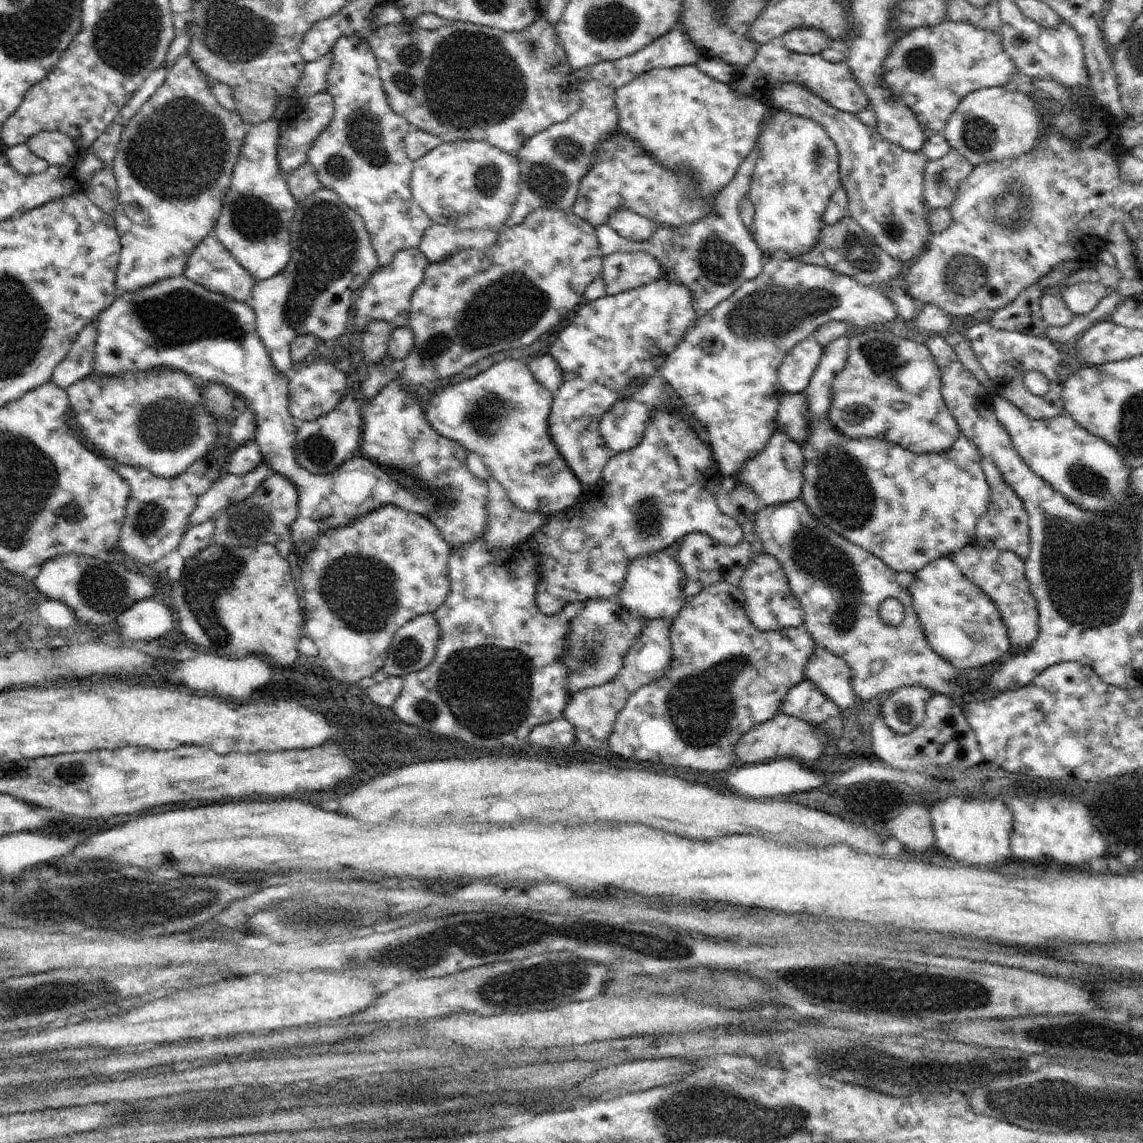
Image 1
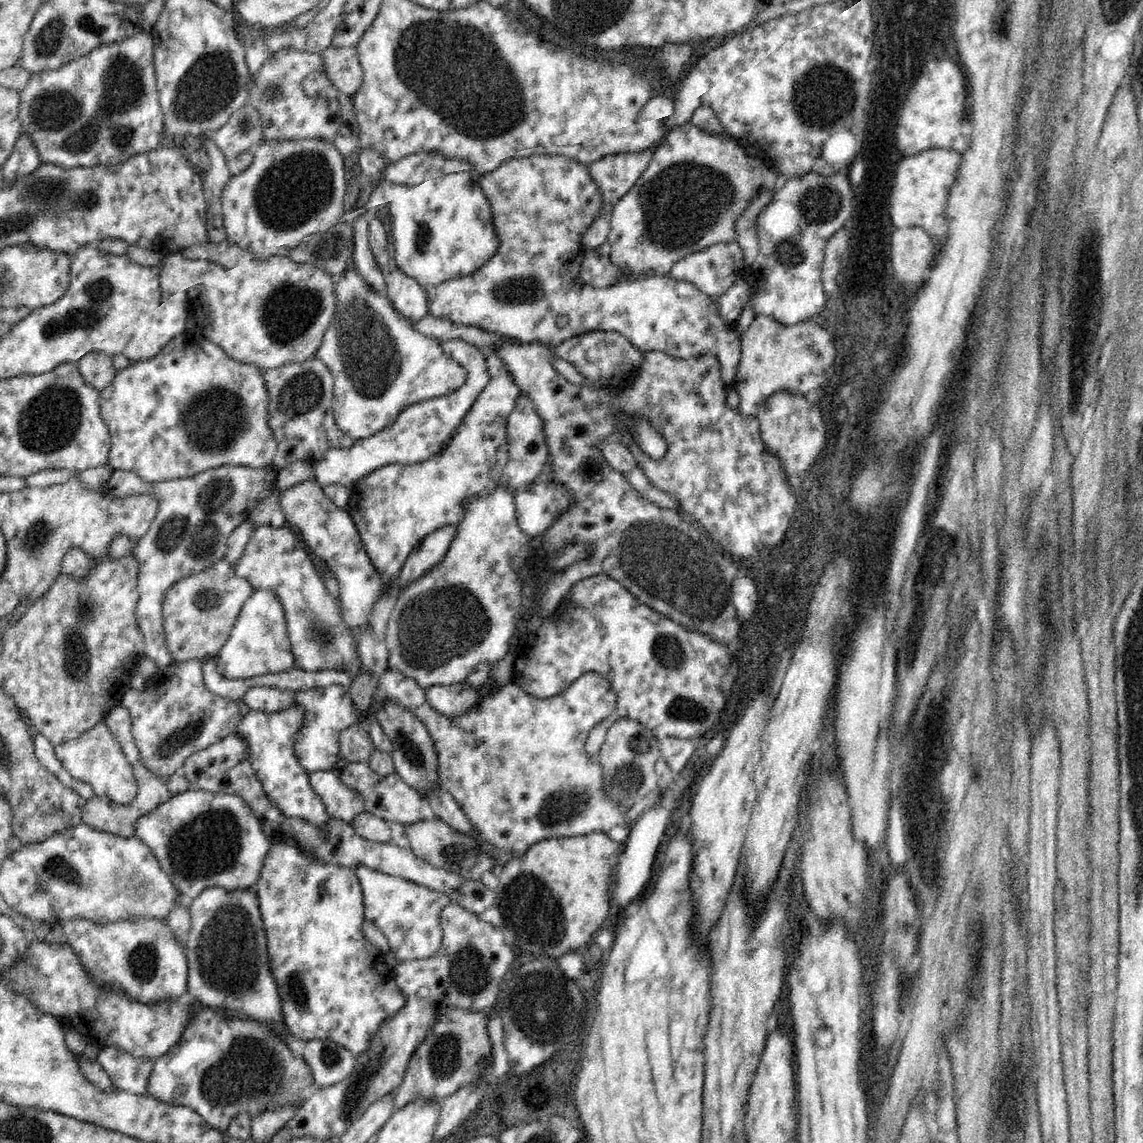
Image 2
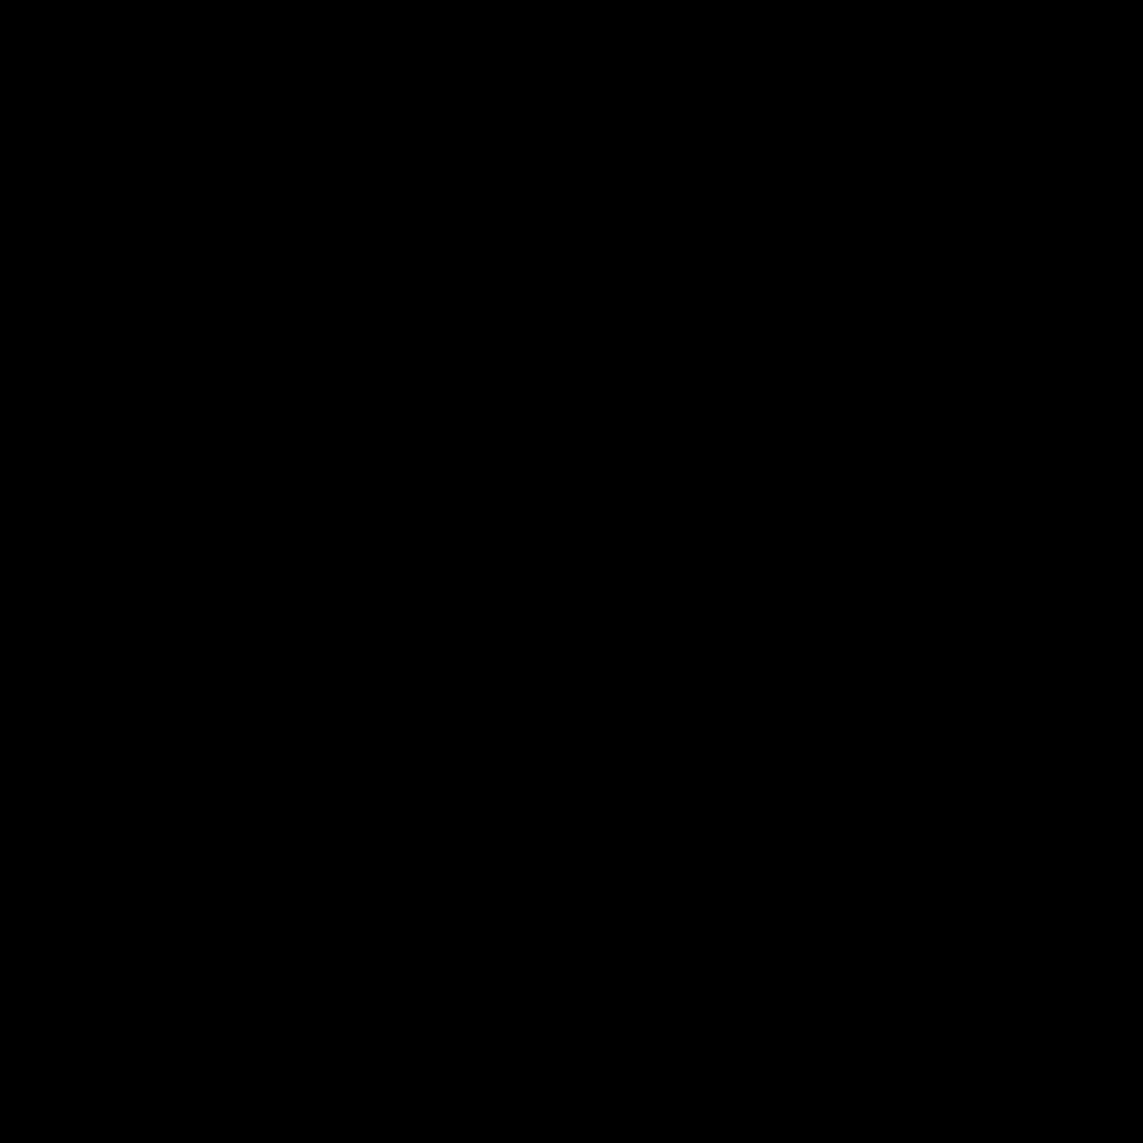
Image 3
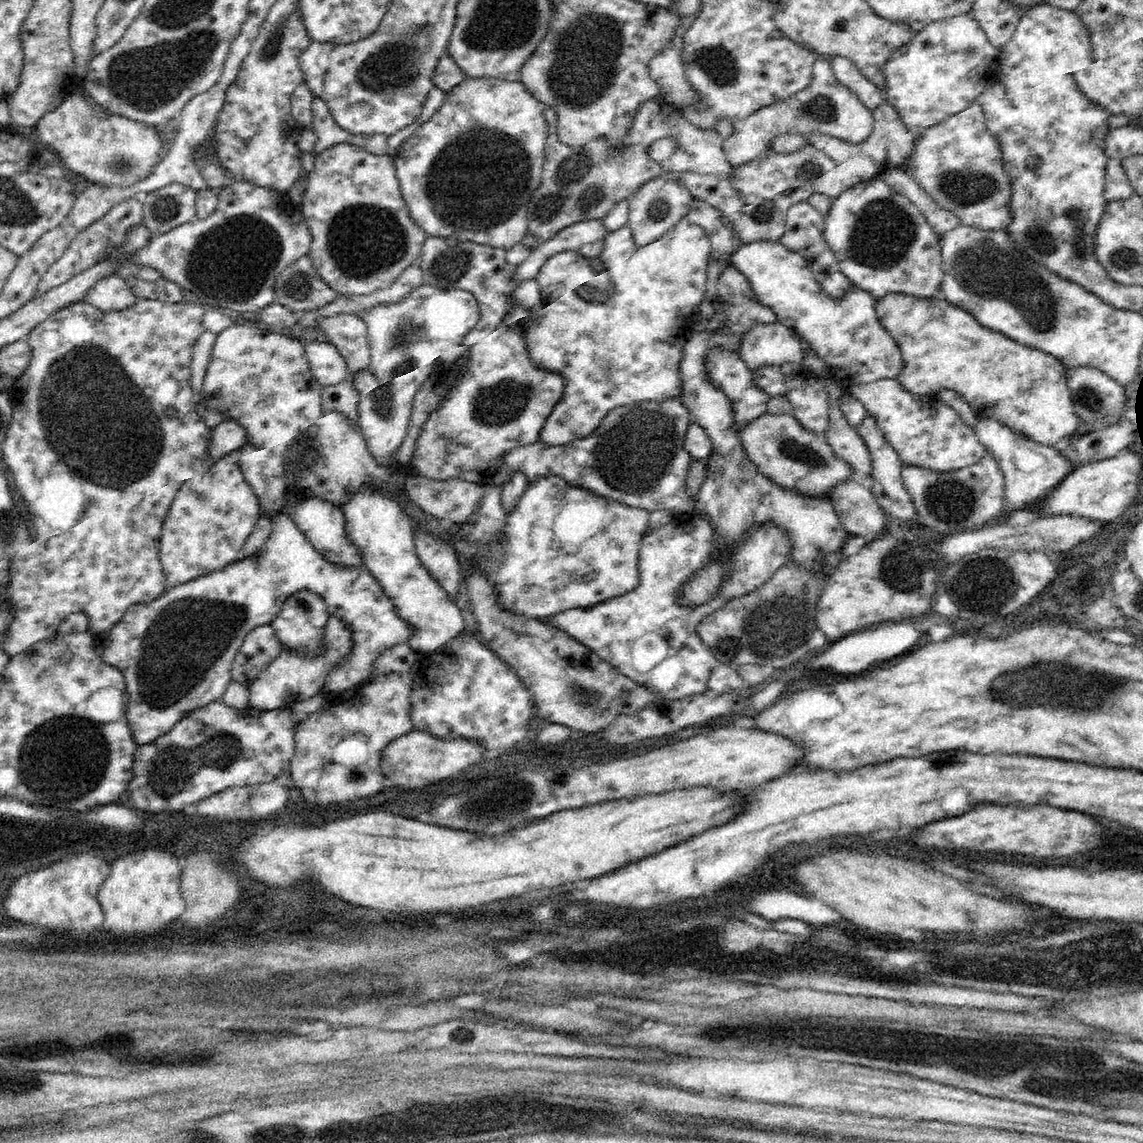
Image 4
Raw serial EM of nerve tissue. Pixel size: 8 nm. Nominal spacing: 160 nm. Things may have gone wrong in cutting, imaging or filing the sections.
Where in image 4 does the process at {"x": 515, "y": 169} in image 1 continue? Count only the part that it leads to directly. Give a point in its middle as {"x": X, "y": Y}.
{"x": 653, "y": 207}

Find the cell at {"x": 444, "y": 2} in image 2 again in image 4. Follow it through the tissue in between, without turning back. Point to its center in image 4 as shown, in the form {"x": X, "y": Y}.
{"x": 12, "y": 360}

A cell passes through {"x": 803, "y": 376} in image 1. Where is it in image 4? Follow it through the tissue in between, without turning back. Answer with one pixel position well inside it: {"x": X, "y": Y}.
{"x": 327, "y": 368}

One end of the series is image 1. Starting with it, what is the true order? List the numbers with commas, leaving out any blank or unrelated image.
1, 2, 4

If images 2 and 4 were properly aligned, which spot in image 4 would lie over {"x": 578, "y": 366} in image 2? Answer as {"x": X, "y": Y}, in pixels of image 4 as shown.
{"x": 361, "y": 548}

